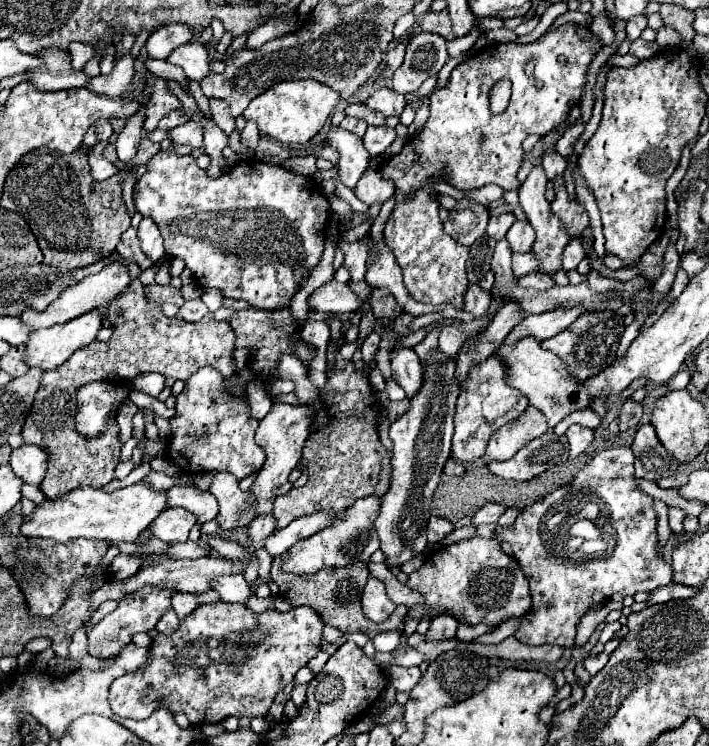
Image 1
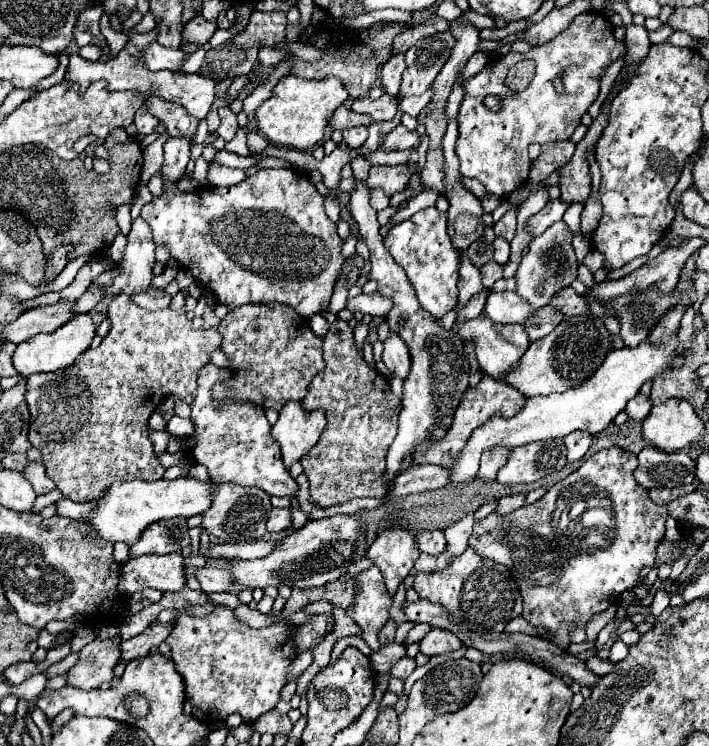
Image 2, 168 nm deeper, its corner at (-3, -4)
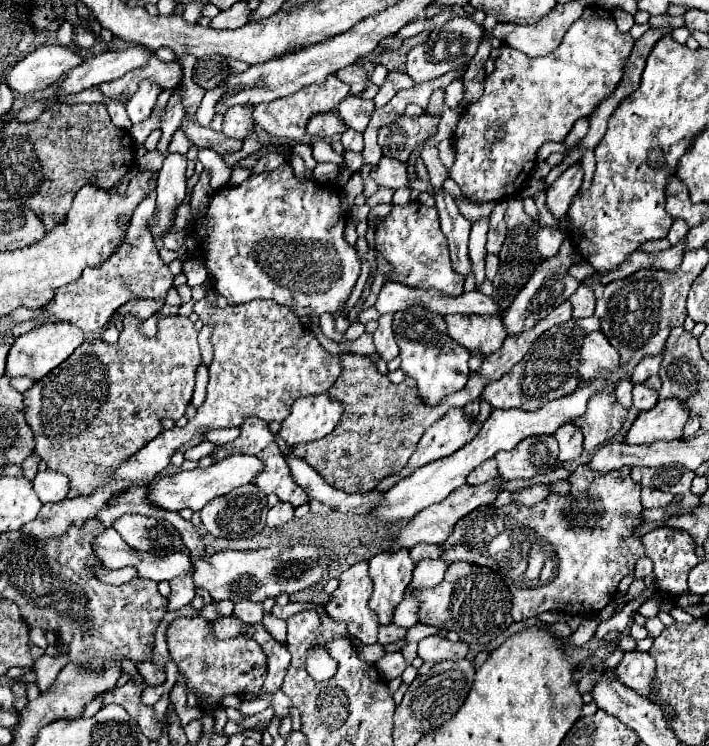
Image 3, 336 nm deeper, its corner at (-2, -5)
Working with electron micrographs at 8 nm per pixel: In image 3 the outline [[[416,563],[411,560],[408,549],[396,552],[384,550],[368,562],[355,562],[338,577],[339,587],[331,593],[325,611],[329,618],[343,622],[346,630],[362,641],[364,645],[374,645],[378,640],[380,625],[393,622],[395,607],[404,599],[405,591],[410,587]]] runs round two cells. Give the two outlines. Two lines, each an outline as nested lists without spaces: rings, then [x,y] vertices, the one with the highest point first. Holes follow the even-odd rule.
[[[405,548],[396,552],[389,552],[385,549],[384,552],[378,553],[368,561],[368,572],[374,585],[368,607],[374,611],[374,614],[377,614],[379,626],[390,625],[393,622],[395,607],[404,599],[403,593],[410,587],[415,567],[416,563],[411,560],[409,550]]]
[[[355,562],[349,569],[343,571],[338,577],[339,587],[331,593],[327,604],[324,604],[325,611],[329,618],[343,622],[346,630],[362,641],[364,645],[374,645],[378,640],[379,622],[377,614],[368,607],[368,603],[373,593],[374,585],[369,576],[368,562]]]

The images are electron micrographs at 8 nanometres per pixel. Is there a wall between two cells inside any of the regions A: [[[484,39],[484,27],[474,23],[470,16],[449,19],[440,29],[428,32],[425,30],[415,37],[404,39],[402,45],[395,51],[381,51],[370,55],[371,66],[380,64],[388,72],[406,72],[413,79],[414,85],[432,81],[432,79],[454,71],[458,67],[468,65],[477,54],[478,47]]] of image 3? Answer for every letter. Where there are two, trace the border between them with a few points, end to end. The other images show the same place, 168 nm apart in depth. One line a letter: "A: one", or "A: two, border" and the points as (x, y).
A: two, border (430, 32), (424, 42), (415, 46), (406, 55), (406, 71)

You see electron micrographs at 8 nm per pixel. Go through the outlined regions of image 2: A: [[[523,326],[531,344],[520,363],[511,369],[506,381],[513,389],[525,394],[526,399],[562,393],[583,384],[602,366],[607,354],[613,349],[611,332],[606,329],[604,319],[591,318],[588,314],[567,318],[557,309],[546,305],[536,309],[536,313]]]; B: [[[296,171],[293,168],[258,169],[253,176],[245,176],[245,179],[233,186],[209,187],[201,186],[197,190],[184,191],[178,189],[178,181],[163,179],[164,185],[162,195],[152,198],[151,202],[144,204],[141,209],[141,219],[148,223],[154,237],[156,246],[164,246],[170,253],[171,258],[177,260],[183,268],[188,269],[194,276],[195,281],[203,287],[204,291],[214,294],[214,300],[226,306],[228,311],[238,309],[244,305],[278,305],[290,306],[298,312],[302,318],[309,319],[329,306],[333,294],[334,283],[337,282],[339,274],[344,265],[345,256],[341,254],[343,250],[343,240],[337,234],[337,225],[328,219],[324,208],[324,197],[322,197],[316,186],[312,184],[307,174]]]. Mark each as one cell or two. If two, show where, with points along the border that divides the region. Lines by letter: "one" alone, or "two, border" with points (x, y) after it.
A: two, border (565, 317), (547, 334), (530, 342)
B: one

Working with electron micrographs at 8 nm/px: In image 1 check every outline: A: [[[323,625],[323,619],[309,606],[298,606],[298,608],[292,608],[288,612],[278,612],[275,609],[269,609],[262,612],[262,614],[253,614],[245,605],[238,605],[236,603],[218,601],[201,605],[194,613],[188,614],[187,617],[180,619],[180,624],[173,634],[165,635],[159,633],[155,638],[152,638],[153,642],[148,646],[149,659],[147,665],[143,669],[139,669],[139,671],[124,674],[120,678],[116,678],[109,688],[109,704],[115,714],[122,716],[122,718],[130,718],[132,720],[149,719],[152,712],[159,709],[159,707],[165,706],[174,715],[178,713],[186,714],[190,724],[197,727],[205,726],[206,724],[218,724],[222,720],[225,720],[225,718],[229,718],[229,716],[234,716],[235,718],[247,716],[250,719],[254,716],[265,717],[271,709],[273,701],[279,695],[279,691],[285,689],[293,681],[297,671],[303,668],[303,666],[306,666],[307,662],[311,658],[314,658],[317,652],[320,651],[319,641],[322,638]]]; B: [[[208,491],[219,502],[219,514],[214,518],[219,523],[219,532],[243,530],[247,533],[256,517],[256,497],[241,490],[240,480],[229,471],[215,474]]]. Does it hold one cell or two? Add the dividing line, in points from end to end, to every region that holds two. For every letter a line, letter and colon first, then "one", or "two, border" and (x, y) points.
A: one
B: one

